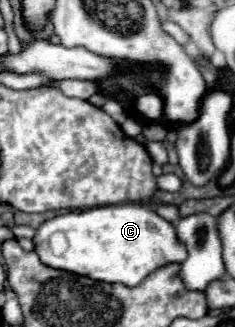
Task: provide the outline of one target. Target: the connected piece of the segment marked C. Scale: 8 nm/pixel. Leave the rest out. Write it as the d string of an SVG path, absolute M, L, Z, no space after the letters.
M118 204L118 206L100 206L100 208L90 208L90 210L82 210L82 212L66 212L60 216L54 216L46 222L42 222L42 226L36 228L36 234L32 238L34 242L34 252L38 254L38 258L56 270L66 270L72 274L80 274L80 276L88 276L92 280L100 280L100 282L122 282L126 286L136 286L140 284L152 270L166 266L170 262L184 262L188 252L184 248L184 244L178 242L176 238L176 230L170 222L166 222L164 218L160 218L154 210L142 206L142 204Z

